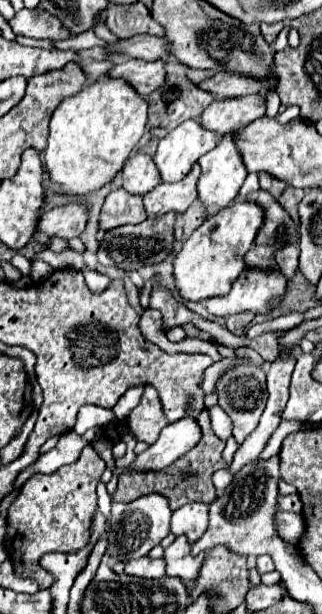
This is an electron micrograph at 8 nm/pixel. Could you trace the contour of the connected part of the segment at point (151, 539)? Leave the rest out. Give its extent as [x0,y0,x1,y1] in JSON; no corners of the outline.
[107,493,171,563]

